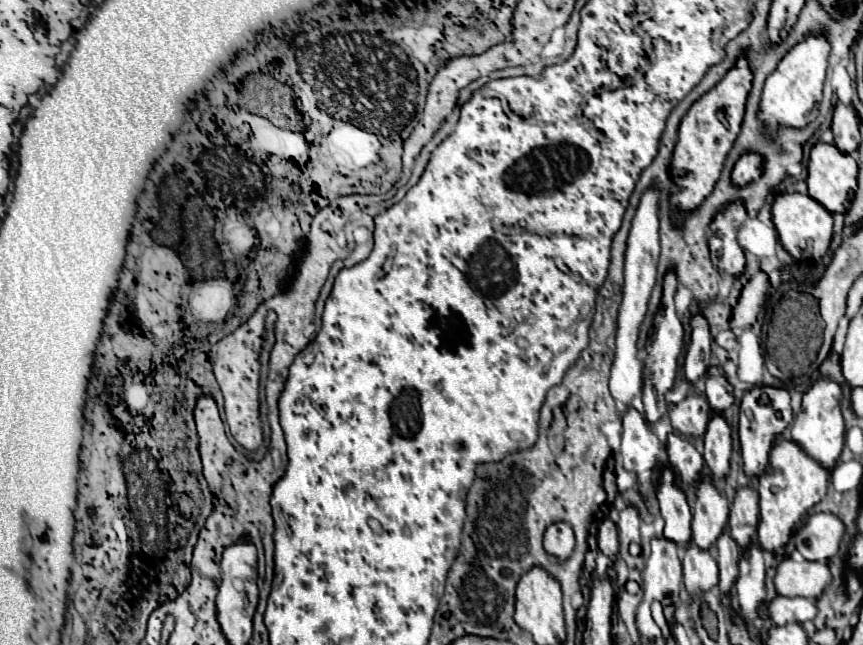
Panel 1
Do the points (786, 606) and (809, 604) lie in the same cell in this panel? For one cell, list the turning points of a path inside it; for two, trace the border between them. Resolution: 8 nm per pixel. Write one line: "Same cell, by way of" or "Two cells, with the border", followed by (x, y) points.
Same cell, by way of (798, 604)

